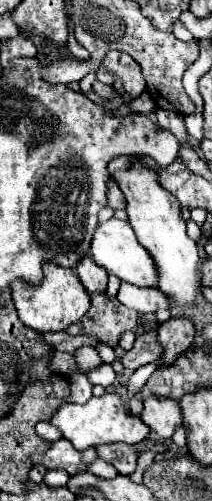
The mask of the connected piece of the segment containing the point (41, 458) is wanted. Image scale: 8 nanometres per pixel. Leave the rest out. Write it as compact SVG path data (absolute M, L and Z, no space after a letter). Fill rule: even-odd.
M58 439L50 443L48 451L32 455L34 465L44 465L46 469L64 469L70 473L70 477L84 473L86 465L92 463L97 458L95 447L90 447L85 451L76 451L70 441Z

